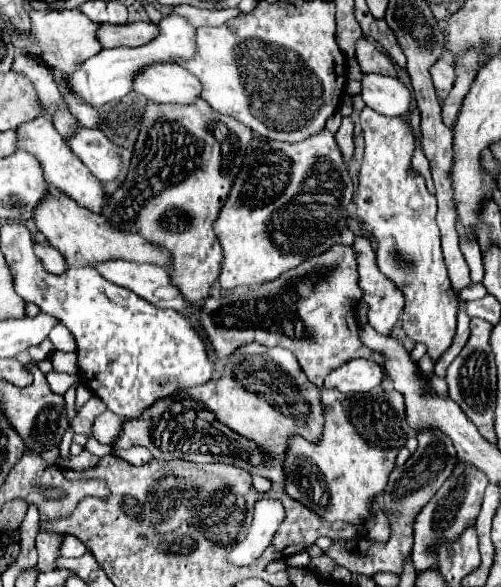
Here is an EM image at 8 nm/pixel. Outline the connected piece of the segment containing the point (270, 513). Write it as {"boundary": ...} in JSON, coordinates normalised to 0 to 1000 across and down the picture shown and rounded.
{"boundary":[[[527,848],[511,855],[507,886],[491,920],[475,923],[455,940],[453,952],[471,964],[495,964],[523,945],[569,881],[567,862],[555,852]]]}

